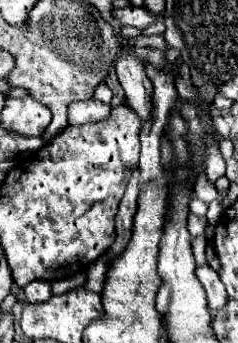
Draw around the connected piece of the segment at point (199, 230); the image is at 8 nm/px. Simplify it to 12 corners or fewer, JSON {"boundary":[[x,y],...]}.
{"boundary":[[188,216],[188,230],[192,236],[204,234],[208,220]]}

